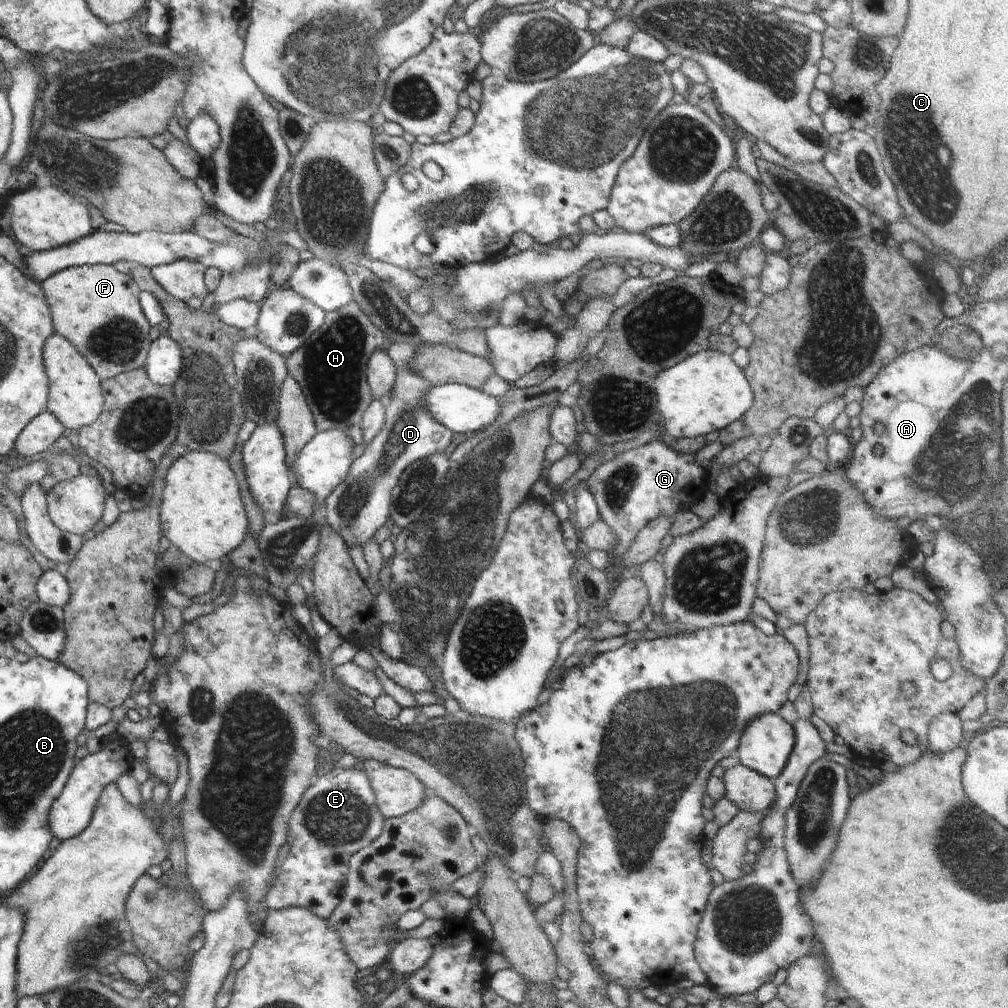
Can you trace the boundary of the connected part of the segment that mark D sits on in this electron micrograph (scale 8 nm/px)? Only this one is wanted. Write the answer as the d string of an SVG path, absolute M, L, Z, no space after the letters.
M392 343L388 356L397 366L397 377L391 395L385 404L385 419L377 435L366 444L364 453L355 458L348 476L325 498L327 526L345 540L347 548L362 546L376 530L390 523L391 492L398 484L402 471L411 463L434 453L442 453L452 442L452 431L440 424L427 411L424 398L434 386L409 363L415 358L420 343Z

